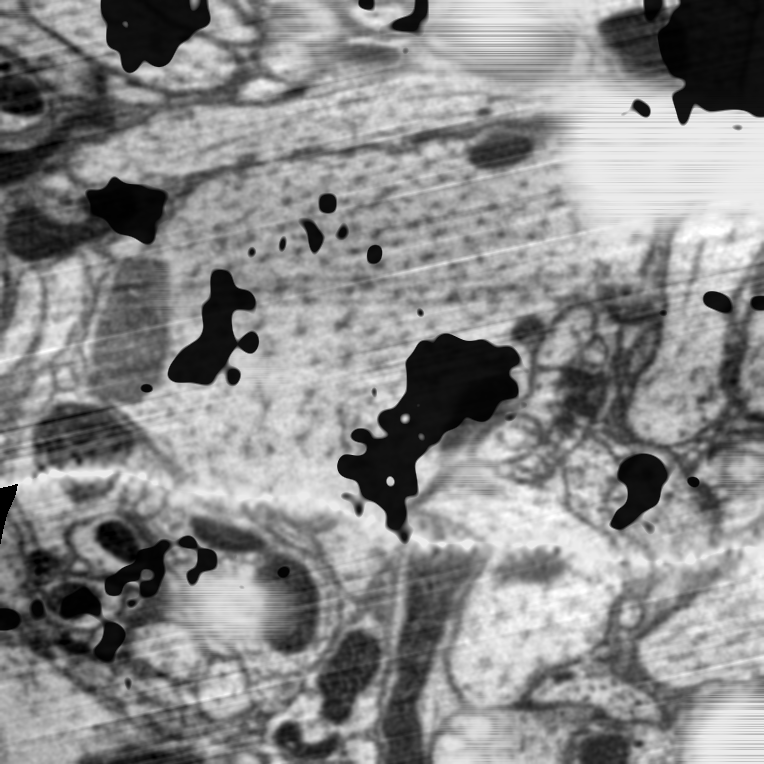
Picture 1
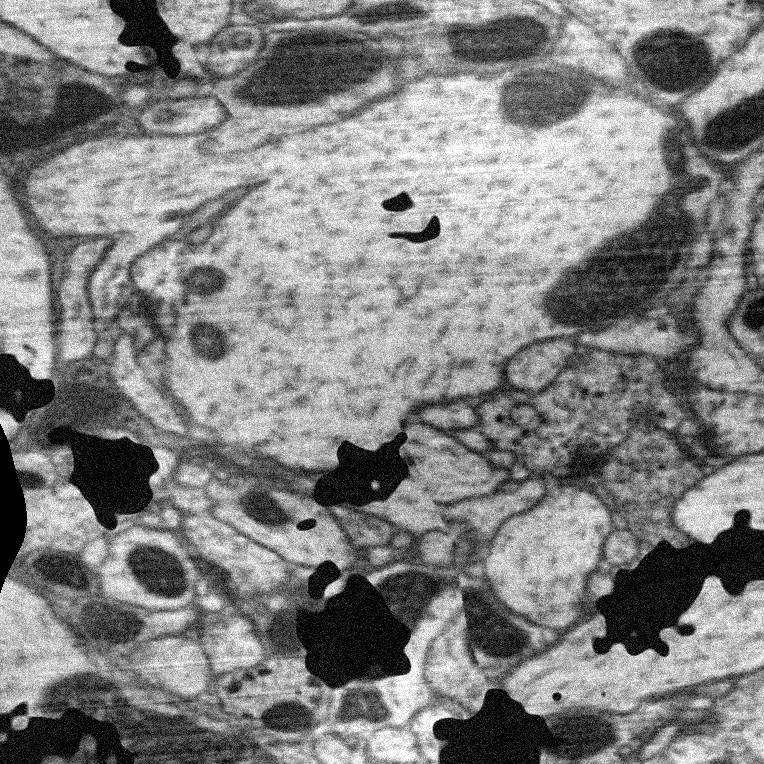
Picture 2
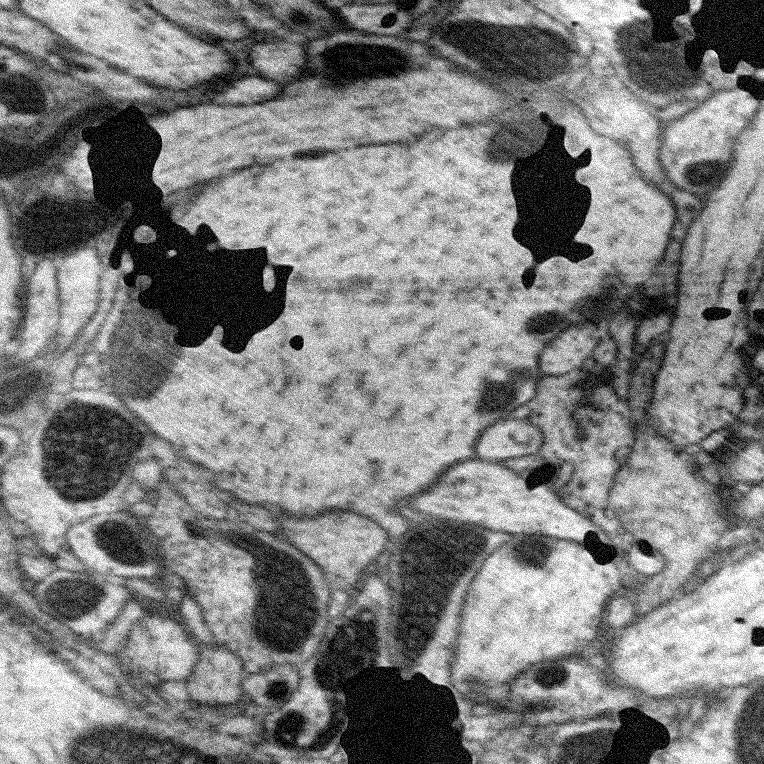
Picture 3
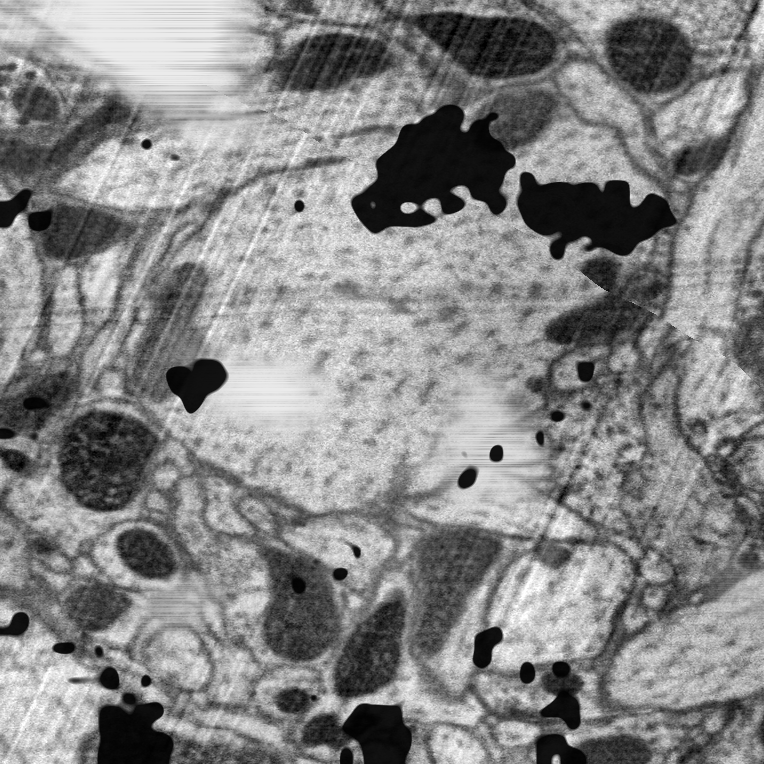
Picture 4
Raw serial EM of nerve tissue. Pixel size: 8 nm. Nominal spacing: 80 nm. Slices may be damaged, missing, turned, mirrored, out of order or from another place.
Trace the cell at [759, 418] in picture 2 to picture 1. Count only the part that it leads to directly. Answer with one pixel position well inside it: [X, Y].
[745, 468]

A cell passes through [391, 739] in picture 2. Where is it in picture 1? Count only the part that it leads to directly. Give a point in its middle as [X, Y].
[363, 752]

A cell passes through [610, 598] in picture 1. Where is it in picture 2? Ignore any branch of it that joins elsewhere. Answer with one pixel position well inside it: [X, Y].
[539, 564]

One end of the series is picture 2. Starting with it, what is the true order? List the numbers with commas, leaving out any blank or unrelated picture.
2, 4, 3, 1

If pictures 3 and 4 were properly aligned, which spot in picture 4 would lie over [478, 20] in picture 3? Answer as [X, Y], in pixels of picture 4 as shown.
[462, 11]

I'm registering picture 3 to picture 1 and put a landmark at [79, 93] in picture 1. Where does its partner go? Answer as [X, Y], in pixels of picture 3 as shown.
[87, 94]

